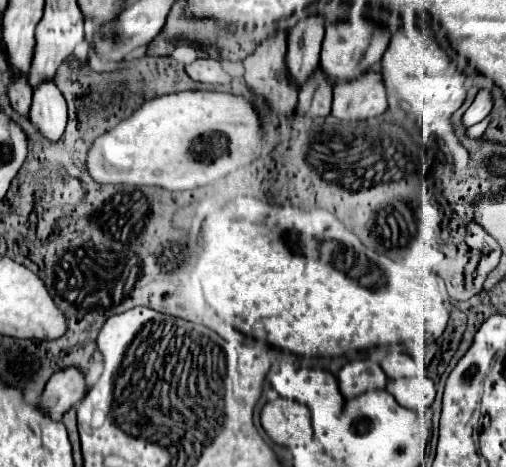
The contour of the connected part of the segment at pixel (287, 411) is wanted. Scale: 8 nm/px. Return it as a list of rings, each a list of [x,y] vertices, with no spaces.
[[[277,398],[263,406],[261,426],[269,438],[281,446],[291,446],[313,438],[309,408],[287,398]]]

